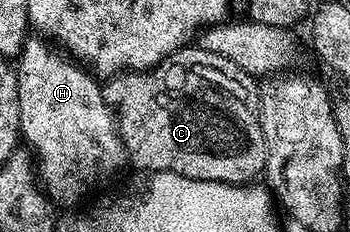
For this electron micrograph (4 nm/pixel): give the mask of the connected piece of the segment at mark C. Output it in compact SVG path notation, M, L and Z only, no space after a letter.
M197 45L180 47L147 71L112 75L102 84L105 101L110 103L119 124L119 136L127 150L130 166L143 173L168 171L201 181L250 184L264 174L267 150L259 120L259 83L226 57L205 53Z

